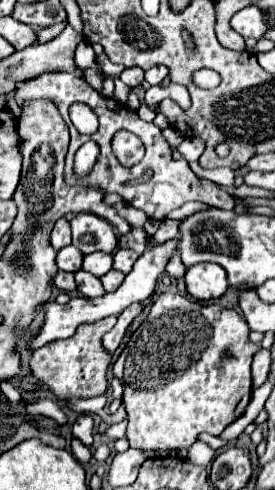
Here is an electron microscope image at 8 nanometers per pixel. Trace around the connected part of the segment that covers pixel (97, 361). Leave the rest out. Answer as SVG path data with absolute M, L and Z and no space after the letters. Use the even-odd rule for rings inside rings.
M107 316L91 324L81 324L71 338L49 342L49 346L35 350L29 360L31 374L49 384L49 388L55 392L57 398L67 398L67 396L91 398L103 394L107 390L105 372L109 366L109 354L105 354L101 338L109 328L115 326L115 322L117 316Z

